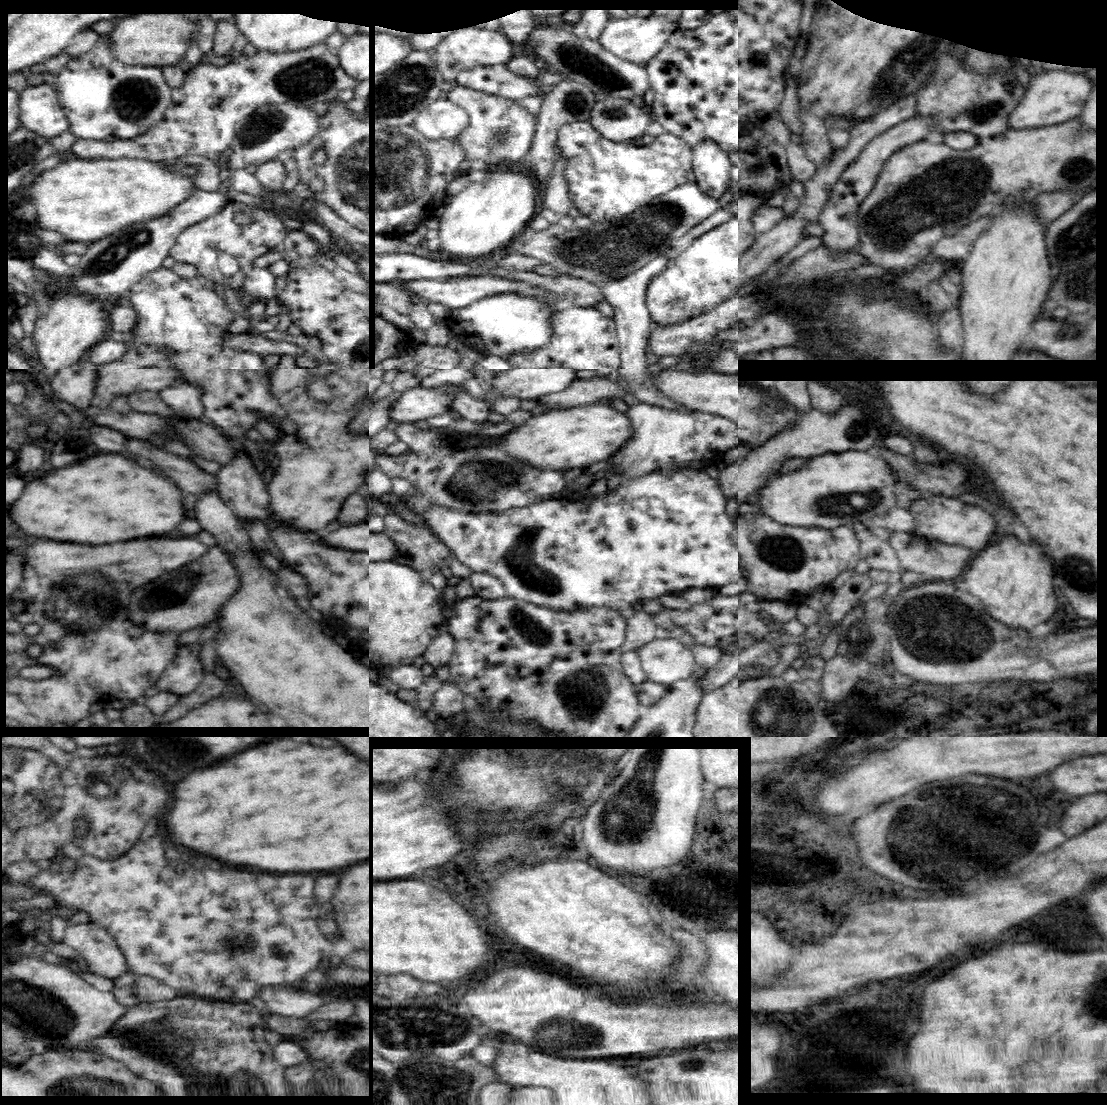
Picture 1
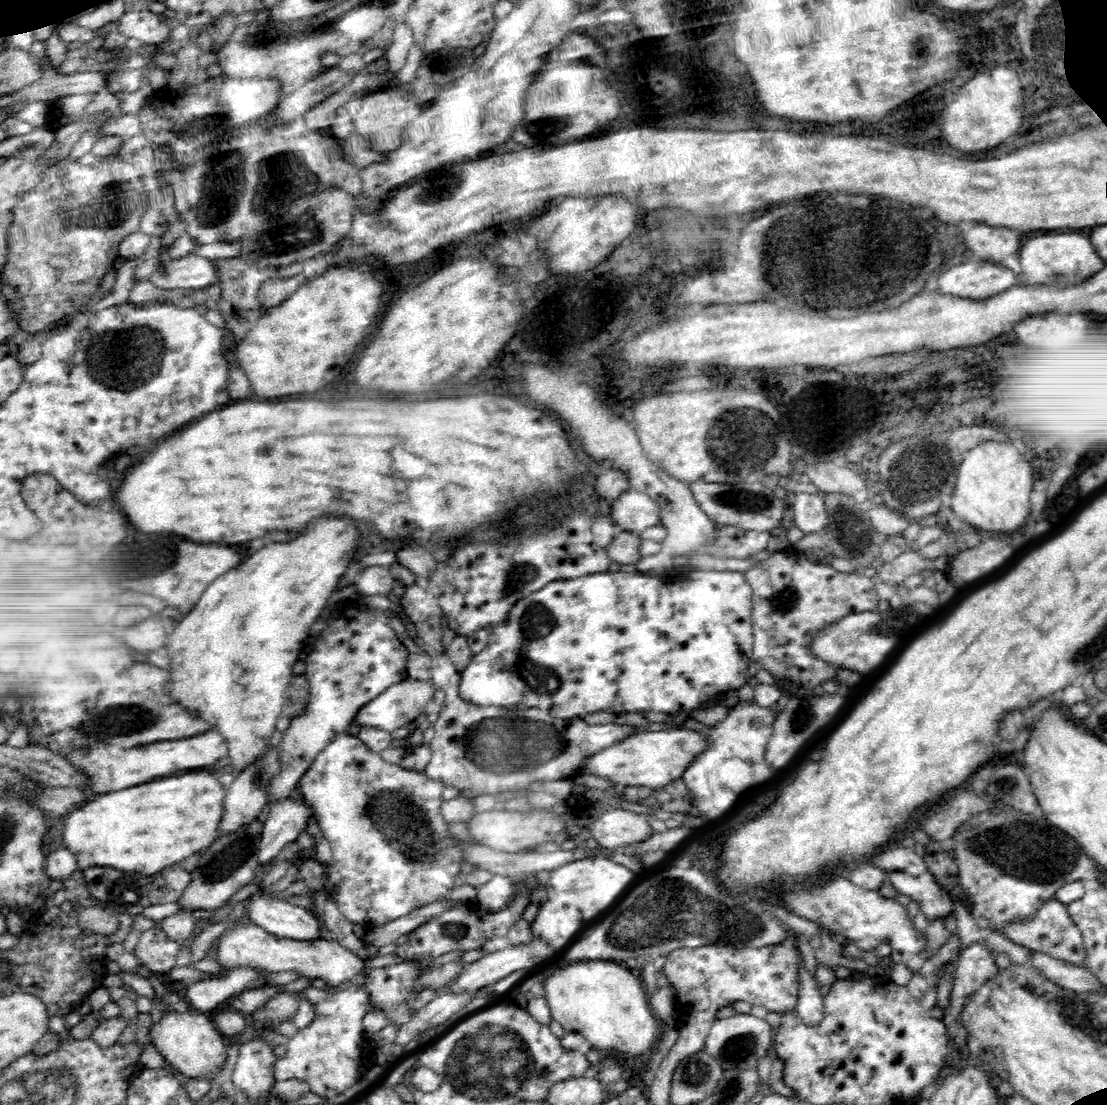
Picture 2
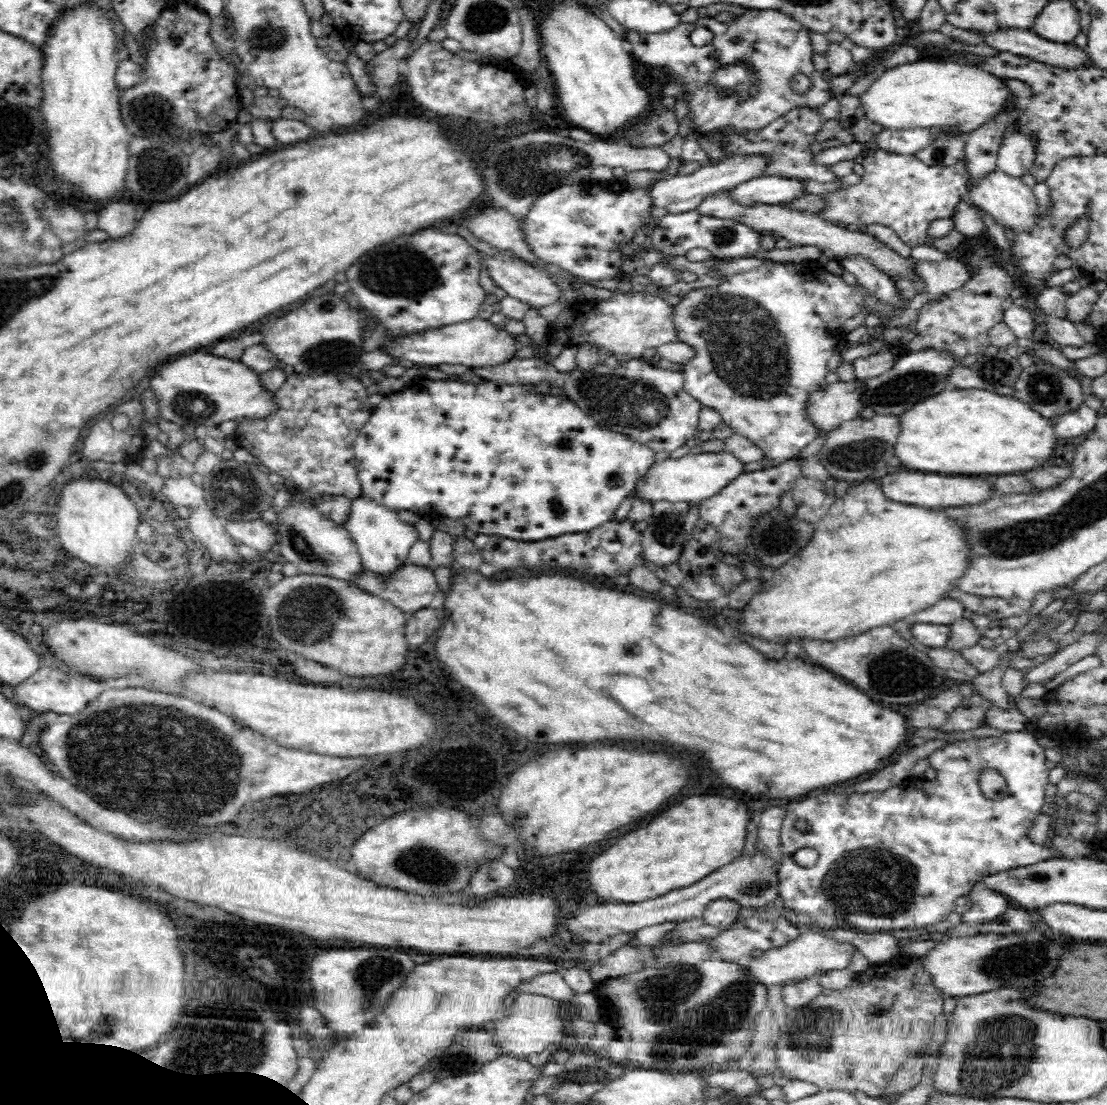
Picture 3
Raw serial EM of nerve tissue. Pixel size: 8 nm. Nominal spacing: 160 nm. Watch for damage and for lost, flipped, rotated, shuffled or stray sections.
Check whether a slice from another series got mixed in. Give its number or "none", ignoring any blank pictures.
none

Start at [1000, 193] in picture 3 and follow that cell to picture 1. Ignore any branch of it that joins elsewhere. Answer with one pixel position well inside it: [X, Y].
[75, 323]

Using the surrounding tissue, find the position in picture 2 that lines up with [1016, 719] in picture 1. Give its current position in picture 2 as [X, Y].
[958, 364]

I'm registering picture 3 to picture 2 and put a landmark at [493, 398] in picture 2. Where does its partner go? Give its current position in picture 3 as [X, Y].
[535, 732]

